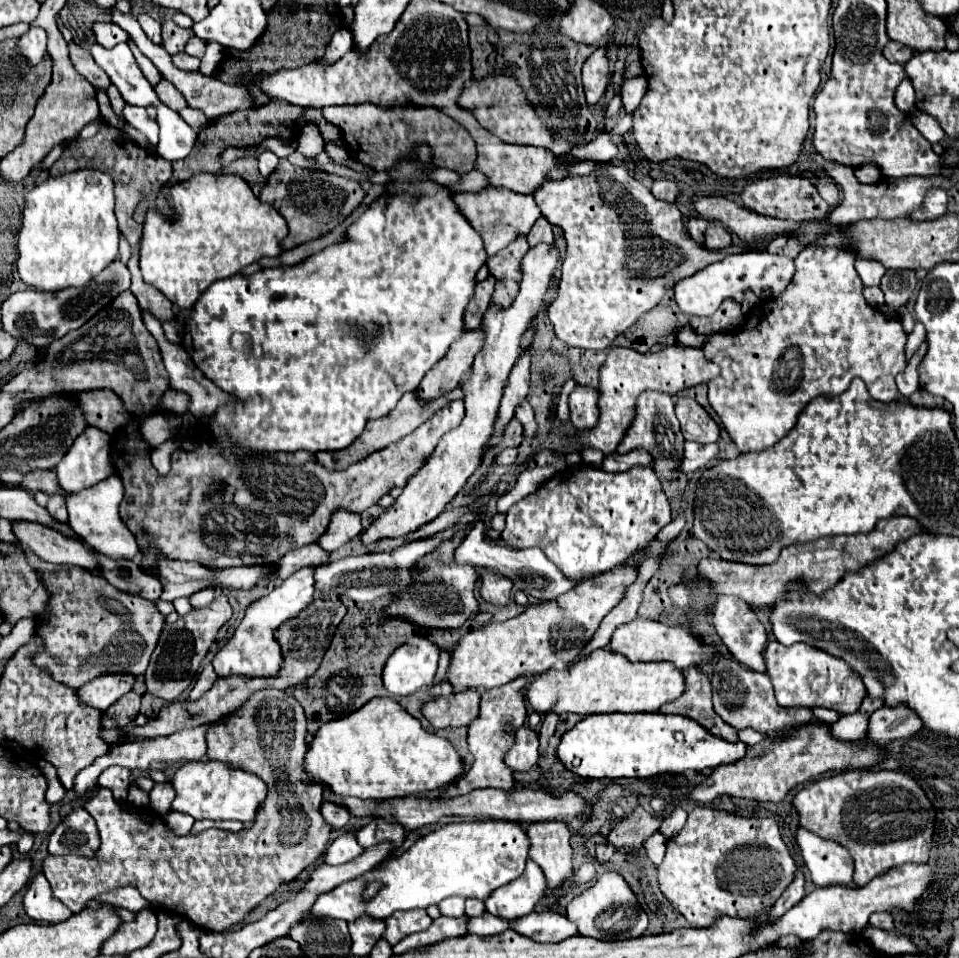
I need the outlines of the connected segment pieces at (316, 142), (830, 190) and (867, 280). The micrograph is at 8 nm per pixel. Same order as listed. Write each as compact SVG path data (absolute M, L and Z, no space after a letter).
M306 122L301 129L297 151L308 158L314 158L324 151L324 139L313 122Z
M819 178L815 182L815 186L817 186L817 192L821 194L821 198L825 202L829 202L829 206L837 206L837 202L839 202L839 190L837 190L837 184L833 180Z
M859 258L855 262L855 268L857 268L865 286L879 284L881 276L885 274L885 266L881 266L881 262L873 262L873 260L867 260L867 258Z

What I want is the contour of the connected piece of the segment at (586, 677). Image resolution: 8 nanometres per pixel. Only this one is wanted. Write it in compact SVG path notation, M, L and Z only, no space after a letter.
M607 648L595 650L589 658L569 670L549 670L527 686L527 698L535 712L573 712L579 716L605 712L657 712L665 702L685 692L685 676L671 662L631 664Z

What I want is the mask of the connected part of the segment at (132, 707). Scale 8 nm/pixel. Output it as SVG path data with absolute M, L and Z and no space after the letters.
M131 690L129 694L125 694L125 698L119 698L113 706L109 706L109 710L103 712L101 716L101 726L105 730L111 728L127 728L135 716L139 714L139 696Z

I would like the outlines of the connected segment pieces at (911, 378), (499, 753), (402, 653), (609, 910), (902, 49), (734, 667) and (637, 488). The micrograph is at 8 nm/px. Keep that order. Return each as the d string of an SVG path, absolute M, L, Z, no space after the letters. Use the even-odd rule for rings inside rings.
M923 342L917 352L913 354L913 358L907 362L907 368L897 376L897 390L903 398L909 398L917 388L919 388L919 376L917 376L917 366L923 360L927 352L927 342Z
M527 676L515 678L515 682L507 682L505 686L499 686L497 690L487 690L481 696L481 714L477 720L469 724L469 750L475 758L473 766L465 772L463 778L459 778L453 786L449 786L443 796L459 796L459 794L469 794L475 788L501 788L501 790L511 790L513 788L513 772L507 768L503 762L505 752L509 746L513 746L513 734L517 728L525 724L527 718L527 706L525 706L525 684ZM513 692L515 692L515 710L513 710Z
M409 638L383 666L383 686L397 696L407 696L433 682L439 650L427 638Z
M605 872L593 886L583 890L577 898L567 904L567 918L579 926L581 936L597 940L627 940L639 938L647 930L649 918L639 906L633 890L619 872Z
M889 40L889 42L885 44L883 54L885 54L885 58L887 58L889 62L905 64L905 62L913 56L913 50L907 48L907 46L903 46L903 44L899 44L899 42L895 42L895 40Z
M721 656L717 662L711 662L711 686L713 686L713 708L715 712L735 730L753 728L763 734L771 734L781 728L797 728L805 726L813 720L813 714L809 708L783 708L777 706L777 700L773 698L773 686L769 682L767 674L751 672L743 668L733 658Z
M579 464L559 470L537 492L511 506L501 540L511 548L539 546L567 578L577 580L625 564L635 552L645 550L669 522L671 506L651 466L609 474Z

